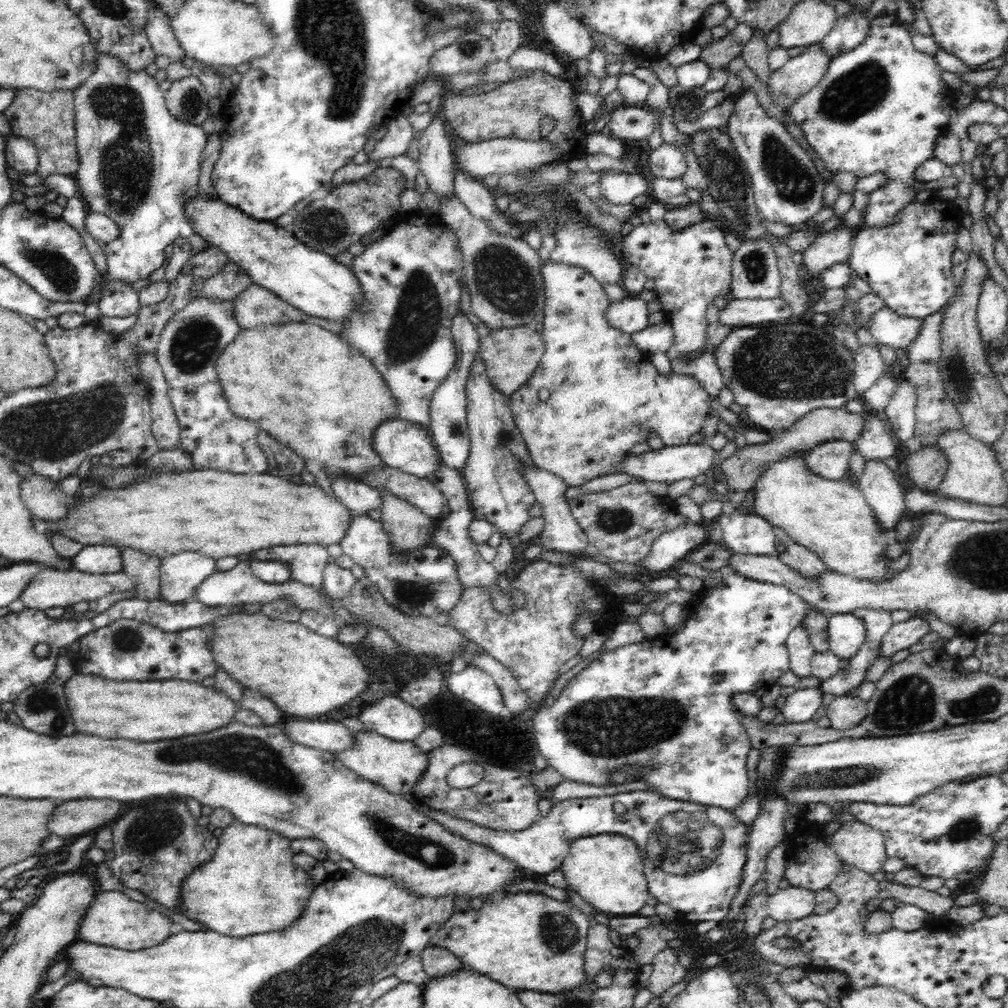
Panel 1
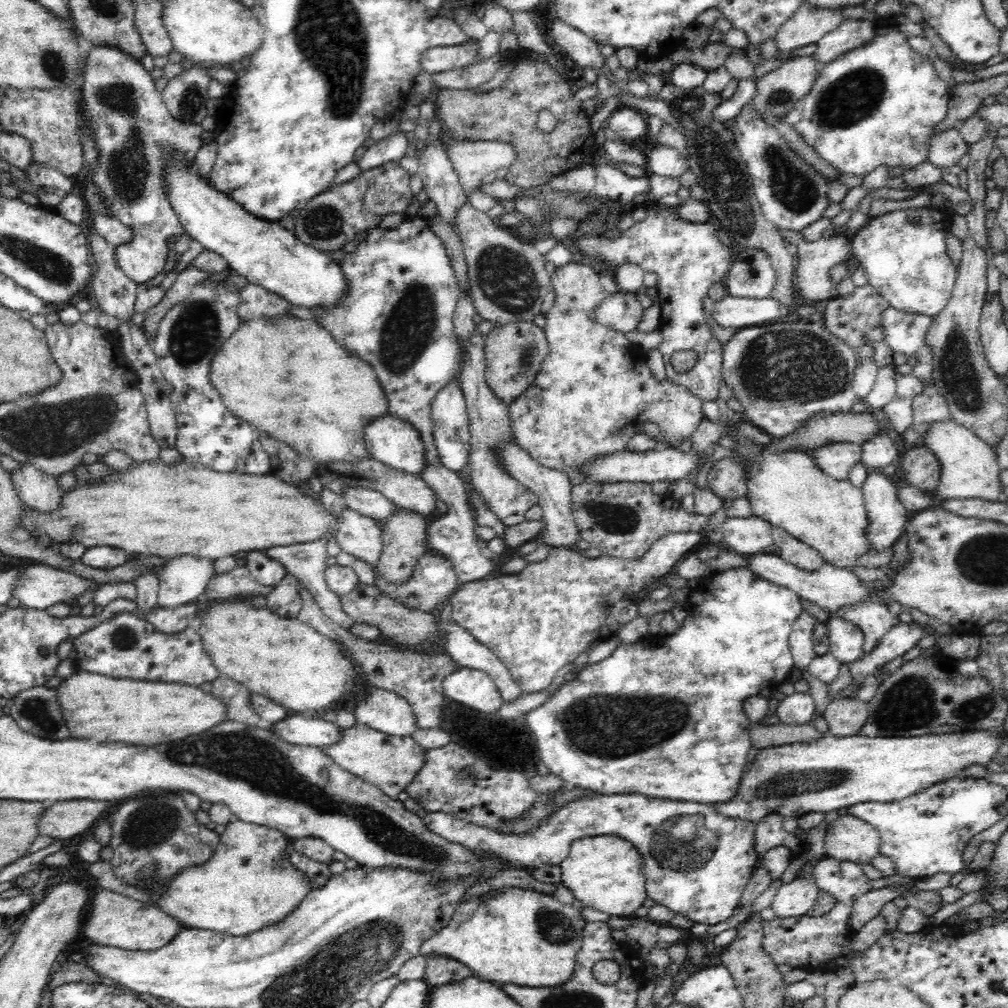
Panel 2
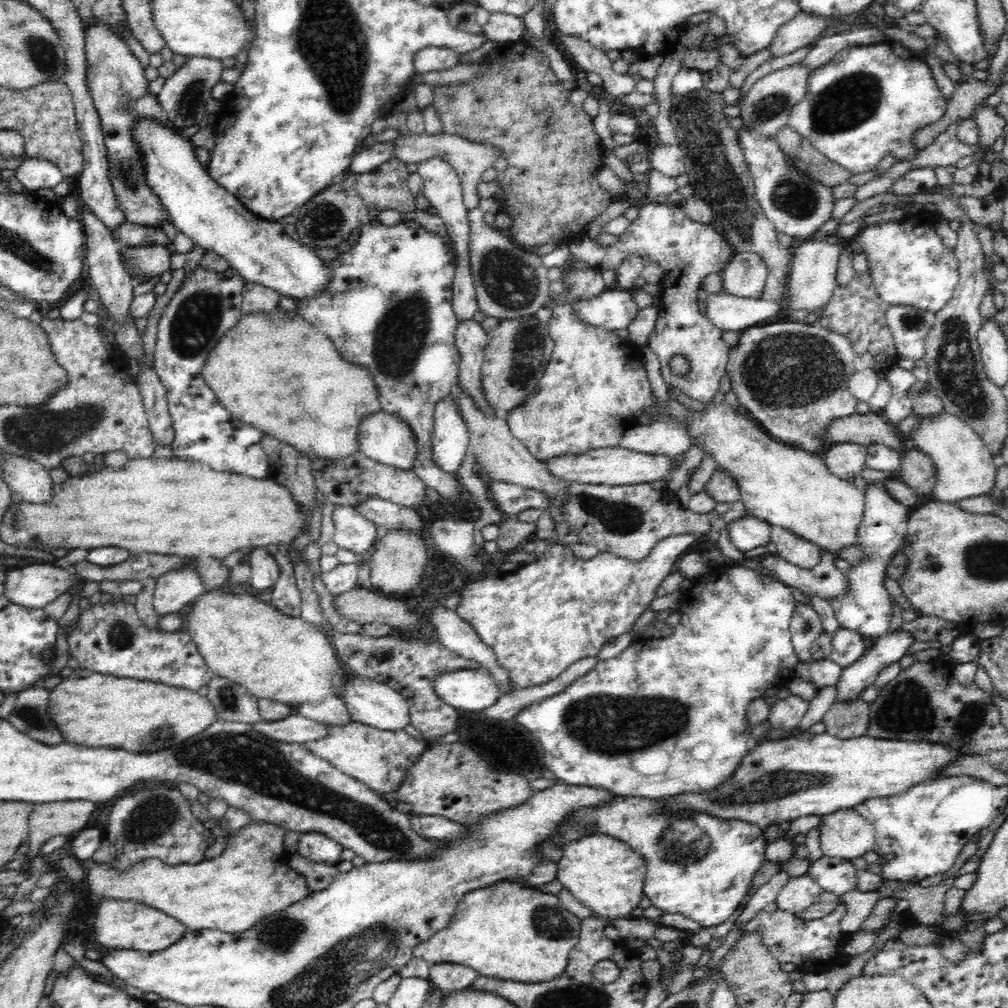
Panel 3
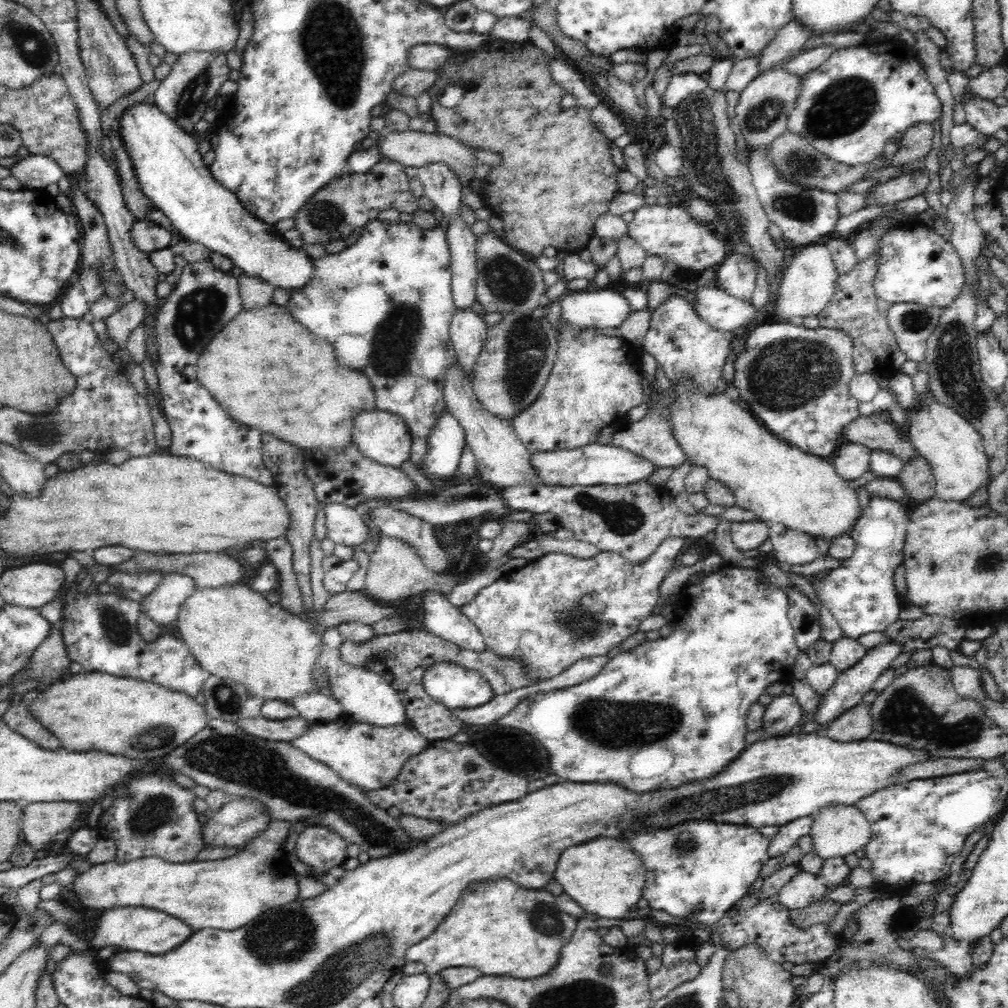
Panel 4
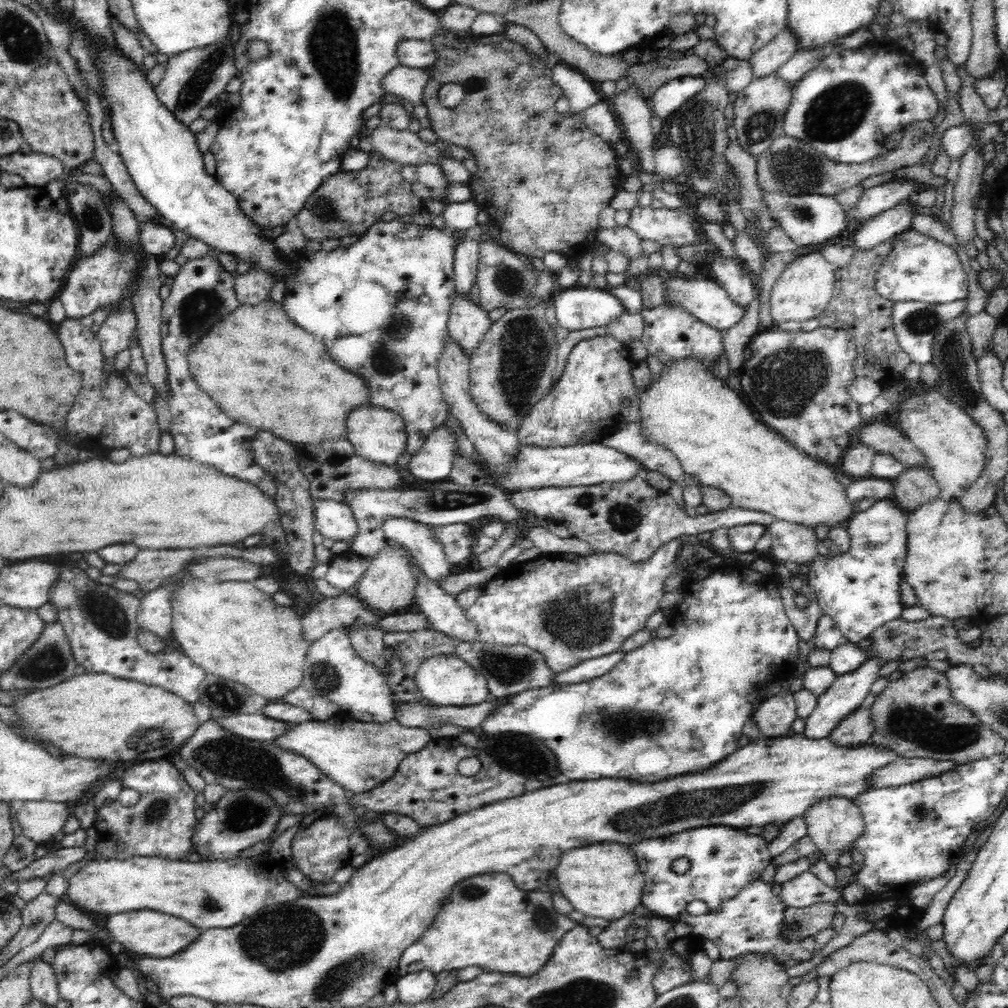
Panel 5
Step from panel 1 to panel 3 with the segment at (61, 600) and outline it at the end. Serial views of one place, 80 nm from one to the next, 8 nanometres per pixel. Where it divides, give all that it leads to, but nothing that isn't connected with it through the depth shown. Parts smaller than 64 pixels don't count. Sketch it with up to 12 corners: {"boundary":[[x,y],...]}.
{"boundary":[[48,563],[5,572],[5,596],[43,610],[79,580]]}

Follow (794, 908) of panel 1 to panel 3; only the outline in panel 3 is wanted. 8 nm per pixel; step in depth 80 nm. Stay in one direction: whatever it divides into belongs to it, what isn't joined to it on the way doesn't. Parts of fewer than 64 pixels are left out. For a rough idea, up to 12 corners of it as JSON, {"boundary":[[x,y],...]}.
{"boundary":[[806,874],[790,877],[775,900],[793,915],[808,910],[824,890]]}

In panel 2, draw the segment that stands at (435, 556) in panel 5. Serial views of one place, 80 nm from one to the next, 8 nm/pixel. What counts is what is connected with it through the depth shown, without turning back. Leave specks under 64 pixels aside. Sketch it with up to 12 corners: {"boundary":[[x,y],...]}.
{"boundary":[[346,485],[347,508],[386,522],[399,509],[382,493]]}

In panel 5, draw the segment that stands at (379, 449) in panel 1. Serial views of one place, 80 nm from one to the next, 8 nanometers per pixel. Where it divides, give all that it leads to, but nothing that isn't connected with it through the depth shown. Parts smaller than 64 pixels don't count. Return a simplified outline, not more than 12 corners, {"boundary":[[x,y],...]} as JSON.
{"boundary":[[354,408],[346,435],[361,457],[395,465],[406,427],[395,411]]}

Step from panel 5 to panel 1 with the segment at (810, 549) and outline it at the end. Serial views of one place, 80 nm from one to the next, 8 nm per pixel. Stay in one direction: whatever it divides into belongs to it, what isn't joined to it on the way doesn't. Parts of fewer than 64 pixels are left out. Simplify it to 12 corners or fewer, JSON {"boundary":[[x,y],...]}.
{"boundary":[[773,526],[786,550],[779,559],[810,579],[827,570],[823,560],[786,532]]}

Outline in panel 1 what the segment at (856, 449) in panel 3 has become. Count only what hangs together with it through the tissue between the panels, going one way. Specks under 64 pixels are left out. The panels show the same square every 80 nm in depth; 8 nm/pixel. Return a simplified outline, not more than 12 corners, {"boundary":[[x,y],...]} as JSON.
{"boundary":[[832,439],[801,454],[808,470],[843,480],[854,442]]}

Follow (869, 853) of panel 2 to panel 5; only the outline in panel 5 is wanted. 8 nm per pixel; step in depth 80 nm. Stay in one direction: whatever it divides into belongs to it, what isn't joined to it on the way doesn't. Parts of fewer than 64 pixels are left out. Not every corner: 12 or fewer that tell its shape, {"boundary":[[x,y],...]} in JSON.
{"boundary":[[837,796],[802,814],[830,868],[866,828],[858,806]]}

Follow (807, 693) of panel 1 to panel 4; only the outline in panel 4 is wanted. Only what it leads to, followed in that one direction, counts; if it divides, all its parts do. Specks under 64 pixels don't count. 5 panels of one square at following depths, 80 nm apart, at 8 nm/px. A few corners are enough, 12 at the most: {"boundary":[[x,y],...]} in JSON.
{"boundary":[[793,694],[774,696],[766,706],[766,737],[790,735],[803,719]]}

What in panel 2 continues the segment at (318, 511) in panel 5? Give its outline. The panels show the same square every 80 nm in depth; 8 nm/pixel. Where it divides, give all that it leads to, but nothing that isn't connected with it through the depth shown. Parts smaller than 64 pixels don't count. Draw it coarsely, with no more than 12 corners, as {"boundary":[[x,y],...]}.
{"boundary":[[350,508],[334,536],[342,552],[374,571],[384,546],[382,527]]}

